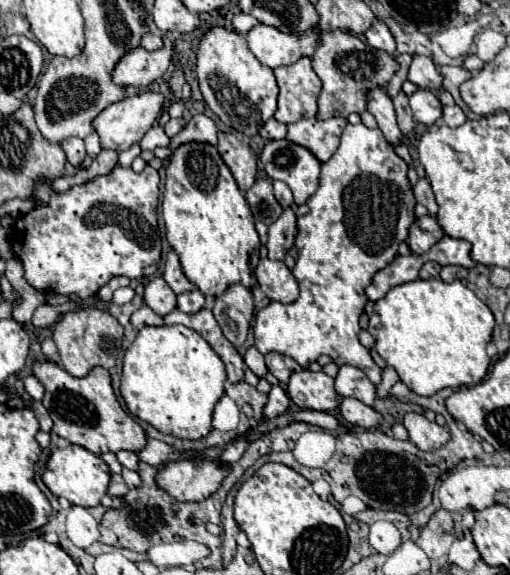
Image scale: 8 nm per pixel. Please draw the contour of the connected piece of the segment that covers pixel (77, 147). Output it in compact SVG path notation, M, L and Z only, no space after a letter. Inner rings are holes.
M69 137L61 143L61 147L65 149L67 153L67 159L73 163L73 165L79 165L83 159L85 159L85 143L81 137Z

